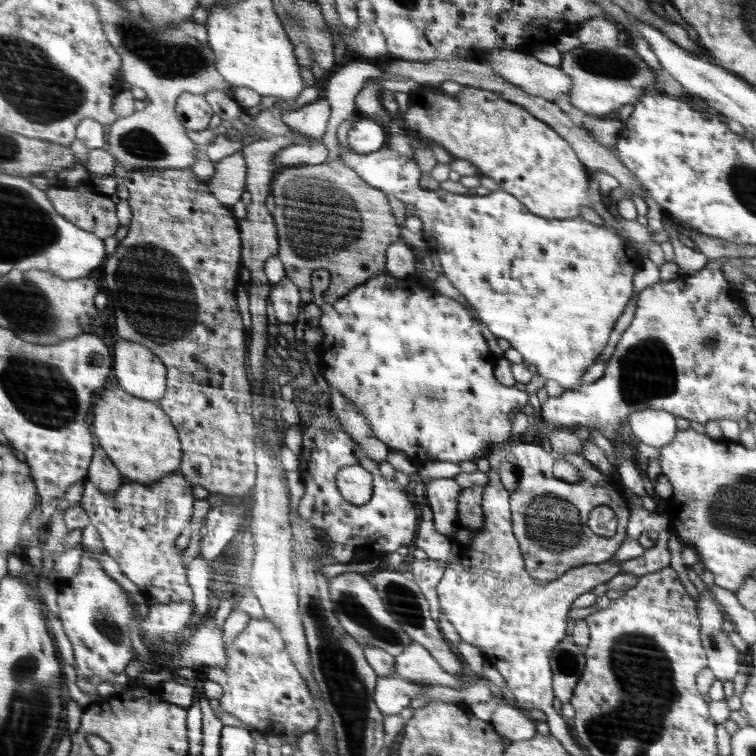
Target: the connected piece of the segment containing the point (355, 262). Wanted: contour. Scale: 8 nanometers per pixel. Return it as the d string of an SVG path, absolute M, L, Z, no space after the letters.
M340 156L336 157L335 160L331 162L325 162L320 165L312 166L310 164L290 166L289 168L281 169L278 171L279 176L274 180L272 184L271 195L275 198L275 210L271 214L278 232L278 258L282 261L282 264L286 271L286 276L299 288L299 295L301 296L302 304L308 304L313 300L312 291L312 272L318 269L326 269L330 273L330 286L328 290L324 292L323 299L328 303L335 303L340 300L348 291L356 288L360 284L364 284L366 280L386 272L386 252L388 252L388 247L396 241L402 241L402 228L396 223L396 218L392 214L392 209L390 209L390 204L388 203L388 198L386 193L382 192L382 189L374 188L373 185L369 185L366 181L362 180L360 176L348 165L345 165Z

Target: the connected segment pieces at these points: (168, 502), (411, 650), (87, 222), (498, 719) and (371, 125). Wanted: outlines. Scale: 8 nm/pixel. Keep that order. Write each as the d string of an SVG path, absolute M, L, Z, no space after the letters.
M102 448L94 450L94 462L89 464L89 474L86 476L82 500L79 503L89 516L89 524L102 537L105 551L118 562L122 575L147 598L156 598L162 604L191 602L194 598L192 587L186 582L181 552L176 548L176 538L180 536L184 526L191 522L192 504L196 497L193 488L193 482L184 477L181 471L165 476L154 484L132 482L122 486L118 470Z
M415 641L410 647L406 648L402 655L395 658L394 670L396 670L395 676L400 676L408 682L431 684L433 686L451 686L457 691L463 689L460 688L460 686L463 686L463 682L446 672L441 664L434 660L430 652Z
M68 187L50 190L48 197L60 216L102 240L118 236L118 228L122 228L116 216L119 199L114 194L100 196L96 190Z
M505 701L498 704L498 708L490 718L490 723L511 741L530 740L537 733L537 722L527 711Z
M359 115L356 123L350 127L346 141L358 154L368 154L384 146L386 130L373 117Z

